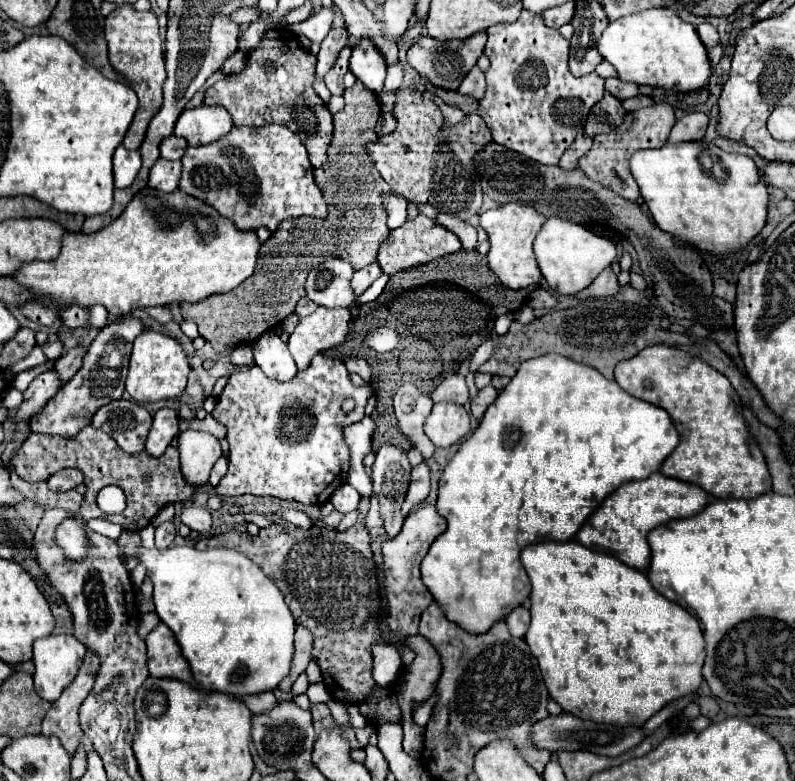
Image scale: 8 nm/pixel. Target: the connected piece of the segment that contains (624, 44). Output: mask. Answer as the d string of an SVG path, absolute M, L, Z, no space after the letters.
M669 8L643 10L611 22L601 36L597 50L607 62L615 66L619 78L625 82L691 92L705 88L711 78L709 56L697 30L693 24L683 22Z

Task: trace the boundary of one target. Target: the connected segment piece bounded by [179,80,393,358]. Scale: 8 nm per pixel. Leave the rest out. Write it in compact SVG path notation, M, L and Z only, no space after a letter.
M359 80L353 88L345 90L345 108L333 116L333 140L329 146L327 162L315 170L315 182L327 200L327 220L293 218L279 224L277 232L261 244L257 268L251 278L241 282L235 290L225 294L213 294L199 302L181 302L183 320L191 320L199 326L199 336L213 344L221 358L227 348L255 342L263 332L273 330L289 314L293 314L299 298L305 296L303 284L307 272L325 258L343 258L353 264L353 270L361 270L377 256L381 242L387 238L387 210L383 206L383 194L393 194L389 184L381 178L371 164L369 154L363 152L363 144L375 142L375 122L381 116L379 98L365 88Z

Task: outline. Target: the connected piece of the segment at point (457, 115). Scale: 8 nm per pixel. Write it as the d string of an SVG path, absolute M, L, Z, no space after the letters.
M434 97L434 100L445 115L445 126L451 126L463 120L465 114L459 107L448 105L439 97Z

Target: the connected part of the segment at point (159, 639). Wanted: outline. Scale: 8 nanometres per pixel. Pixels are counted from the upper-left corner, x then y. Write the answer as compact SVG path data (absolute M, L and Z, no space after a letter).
M159 622L149 636L145 638L147 644L147 664L149 664L149 674L155 678L175 678L181 680L193 688L201 688L193 676L189 674L189 664L181 654L181 648L173 636L173 632Z

